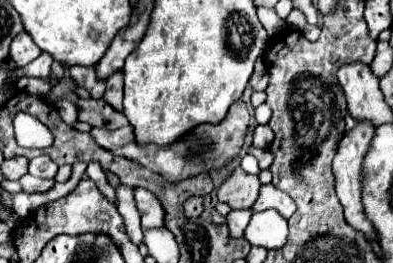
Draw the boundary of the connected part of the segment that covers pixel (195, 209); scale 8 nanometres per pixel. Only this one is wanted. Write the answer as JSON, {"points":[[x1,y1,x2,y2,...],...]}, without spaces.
{"points":[[190,197,190,199,186,199,184,213,188,217,198,217,202,213,202,197]]}

